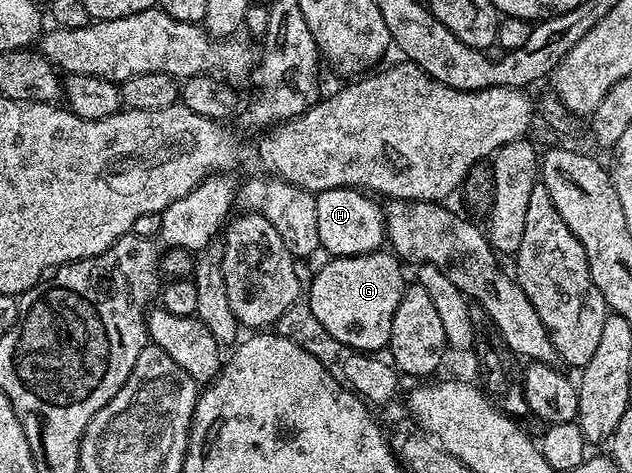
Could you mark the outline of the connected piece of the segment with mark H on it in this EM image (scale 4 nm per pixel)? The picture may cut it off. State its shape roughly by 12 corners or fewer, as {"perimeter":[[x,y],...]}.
{"perimeter":[[369,193],[316,194],[318,244],[327,255],[373,254],[386,215]]}

